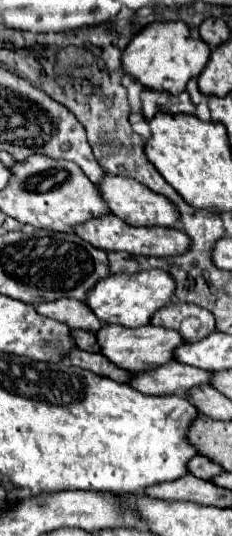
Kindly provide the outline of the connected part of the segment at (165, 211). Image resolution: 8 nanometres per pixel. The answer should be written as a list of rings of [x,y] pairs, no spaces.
[[[106,174],[106,178],[102,180],[102,184],[98,188],[102,190],[102,198],[106,198],[106,204],[110,206],[112,214],[122,218],[130,226],[166,226],[166,228],[176,228],[176,224],[180,222],[180,216],[178,216],[180,212],[178,212],[174,202],[170,202],[162,194],[156,194],[156,192],[148,190],[146,186],[142,186],[140,182],[134,182],[132,178]]]

